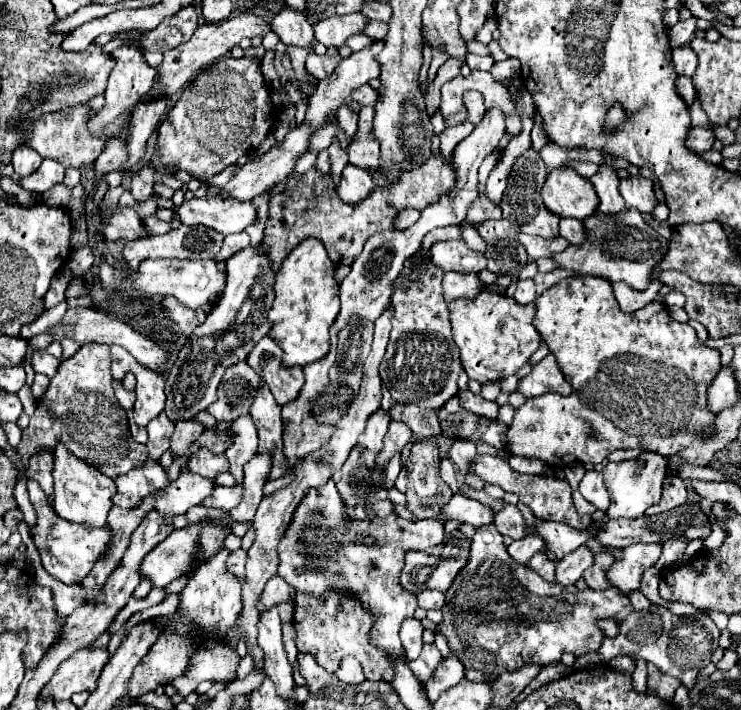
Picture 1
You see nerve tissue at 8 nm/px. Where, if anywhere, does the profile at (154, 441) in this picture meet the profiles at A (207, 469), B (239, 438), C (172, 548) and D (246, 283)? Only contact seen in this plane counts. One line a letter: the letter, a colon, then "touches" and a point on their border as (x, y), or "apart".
A: apart
B: apart
C: apart
D: touches (167, 417)

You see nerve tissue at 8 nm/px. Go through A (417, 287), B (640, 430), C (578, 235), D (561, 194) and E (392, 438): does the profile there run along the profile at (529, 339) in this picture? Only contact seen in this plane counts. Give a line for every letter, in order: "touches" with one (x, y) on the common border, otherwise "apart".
A: touches (452, 338)
B: touches (534, 324)
C: apart
D: apart
E: apart

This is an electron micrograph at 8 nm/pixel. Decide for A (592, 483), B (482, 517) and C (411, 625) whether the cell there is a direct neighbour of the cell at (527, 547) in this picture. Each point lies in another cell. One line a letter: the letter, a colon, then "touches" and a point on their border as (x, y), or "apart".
A: apart
B: apart
C: apart

